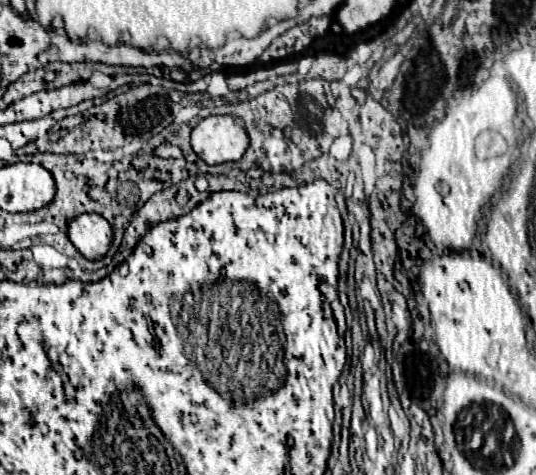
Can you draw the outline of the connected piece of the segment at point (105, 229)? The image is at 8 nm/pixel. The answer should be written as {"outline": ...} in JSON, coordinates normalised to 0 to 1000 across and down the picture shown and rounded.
{"outline":[[[155,448],[125,469],[125,495],[162,545],[188,545],[211,503],[203,469],[185,448]]]}

